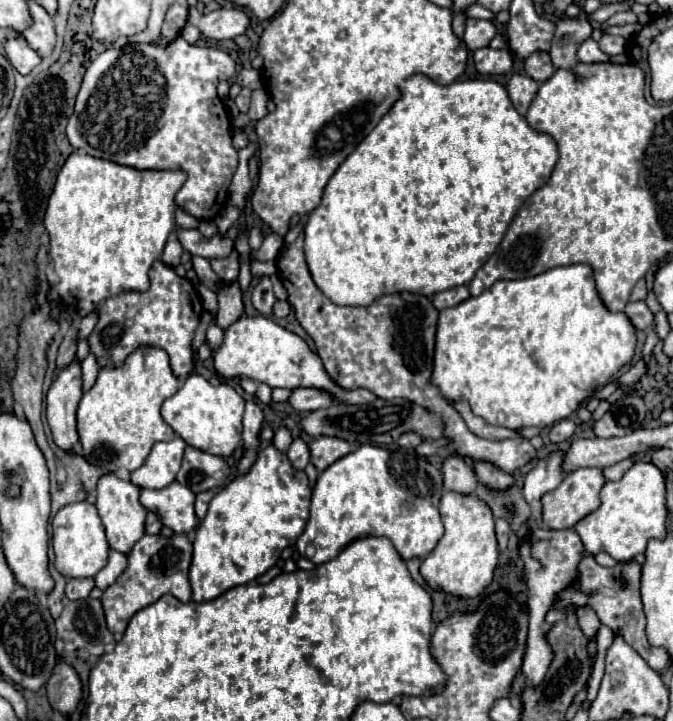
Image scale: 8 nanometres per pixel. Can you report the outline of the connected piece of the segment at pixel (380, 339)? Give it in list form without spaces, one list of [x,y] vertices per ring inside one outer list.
[[[302,234],[298,240],[284,252],[282,258],[278,258],[278,276],[282,284],[288,290],[288,302],[294,306],[294,314],[302,328],[312,336],[316,344],[316,352],[324,362],[326,372],[330,378],[344,390],[356,390],[356,388],[366,388],[372,394],[376,394],[382,400],[392,400],[392,398],[410,398],[412,402],[418,402],[418,406],[426,408],[432,414],[438,414],[444,424],[444,436],[450,440],[448,444],[448,456],[458,456],[458,458],[472,458],[472,460],[482,460],[490,462],[502,472],[512,474],[514,470],[526,466],[534,456],[536,450],[532,448],[530,440],[526,438],[508,438],[502,442],[490,442],[484,438],[478,438],[476,434],[470,434],[468,426],[462,422],[462,416],[458,410],[454,410],[446,398],[440,396],[438,388],[428,384],[430,374],[432,374],[432,356],[434,356],[434,334],[436,334],[436,320],[438,320],[438,310],[432,306],[432,302],[426,296],[412,294],[412,292],[402,292],[402,294],[390,294],[378,298],[374,304],[360,308],[360,306],[336,306],[330,302],[314,284],[306,262],[304,262],[304,252],[302,252]]]

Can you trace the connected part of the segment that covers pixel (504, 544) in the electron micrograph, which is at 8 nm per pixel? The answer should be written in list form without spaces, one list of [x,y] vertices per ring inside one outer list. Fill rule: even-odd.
[[[496,520],[496,534],[500,540],[500,550],[504,552],[508,548],[508,540],[510,540],[510,524],[506,520]]]

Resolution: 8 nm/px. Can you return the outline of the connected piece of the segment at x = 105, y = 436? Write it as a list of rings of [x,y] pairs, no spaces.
[[[138,348],[120,368],[102,368],[96,384],[84,392],[78,404],[78,434],[82,456],[104,472],[140,468],[156,442],[174,440],[174,430],[162,420],[160,408],[178,390],[168,354],[160,348]]]

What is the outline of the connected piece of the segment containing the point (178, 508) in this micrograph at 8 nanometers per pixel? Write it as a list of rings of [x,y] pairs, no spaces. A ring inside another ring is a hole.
[[[172,482],[162,490],[142,490],[140,502],[146,508],[156,508],[160,522],[174,534],[188,534],[198,528],[194,512],[194,492],[180,482]]]

